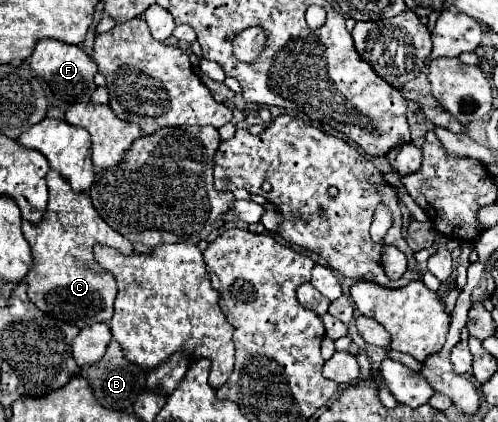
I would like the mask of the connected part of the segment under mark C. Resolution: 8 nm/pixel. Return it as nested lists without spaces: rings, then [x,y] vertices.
[[[49,170],[47,186],[49,204],[43,220],[39,224],[23,222],[23,234],[33,250],[33,268],[25,278],[29,298],[39,310],[77,328],[85,328],[95,322],[109,322],[113,316],[117,284],[113,274],[95,262],[93,246],[105,244],[127,256],[133,254],[133,246],[127,238],[107,226],[95,212],[87,194],[75,194],[61,174]]]

